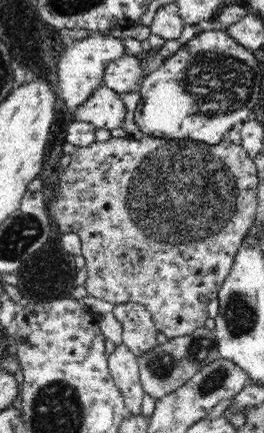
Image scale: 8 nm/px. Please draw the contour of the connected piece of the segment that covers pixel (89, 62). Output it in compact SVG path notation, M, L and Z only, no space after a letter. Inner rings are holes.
M92 33L81 41L68 42L63 54L56 63L56 86L62 91L62 97L69 110L80 107L96 91L103 86L106 67L125 52L120 38L110 35Z

